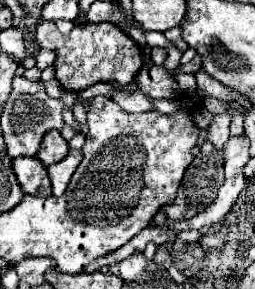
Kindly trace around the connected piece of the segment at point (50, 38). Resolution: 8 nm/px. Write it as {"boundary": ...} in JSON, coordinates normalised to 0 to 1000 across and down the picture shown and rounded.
{"boundary":[[[165,76],[157,97],[141,97],[141,131],[173,166],[220,180],[220,277],[282,318],[314,318],[408,277],[510,291],[565,221],[549,159],[439,76],[298,83],[267,118],[235,118],[212,76]]]}

